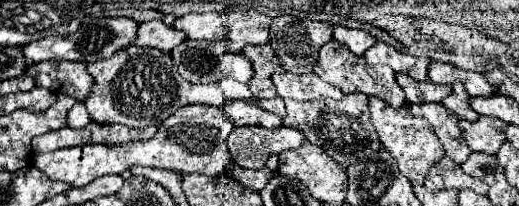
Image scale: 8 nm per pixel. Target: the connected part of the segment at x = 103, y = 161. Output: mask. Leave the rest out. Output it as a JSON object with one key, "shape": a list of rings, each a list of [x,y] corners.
{"shape":[[[193,104],[171,114],[157,130],[157,134],[143,142],[129,142],[121,146],[105,146],[105,144],[85,144],[63,150],[53,150],[49,154],[37,154],[35,166],[45,172],[51,180],[69,182],[73,186],[85,186],[99,176],[119,174],[129,170],[131,166],[153,166],[185,174],[203,174],[203,176],[219,176],[231,164],[231,156],[227,154],[227,138],[231,134],[233,122],[225,116],[223,106],[209,104]]]}

